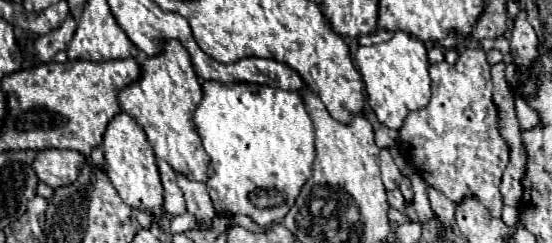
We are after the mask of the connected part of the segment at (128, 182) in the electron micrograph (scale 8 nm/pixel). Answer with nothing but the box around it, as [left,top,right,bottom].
[103,112,163,222]

